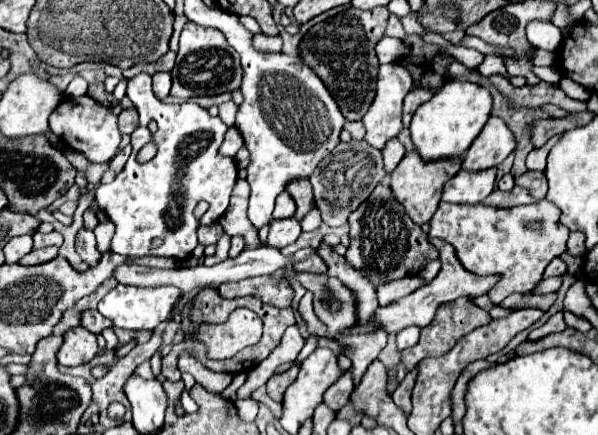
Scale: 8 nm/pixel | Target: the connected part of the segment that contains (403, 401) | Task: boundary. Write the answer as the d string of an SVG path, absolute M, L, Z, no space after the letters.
M408 372L406 378L400 382L400 386L396 388L396 392L392 394L392 400L394 404L408 416L412 412L412 400L410 400L410 394L412 394L412 388L414 388L414 380L416 380L416 372Z

